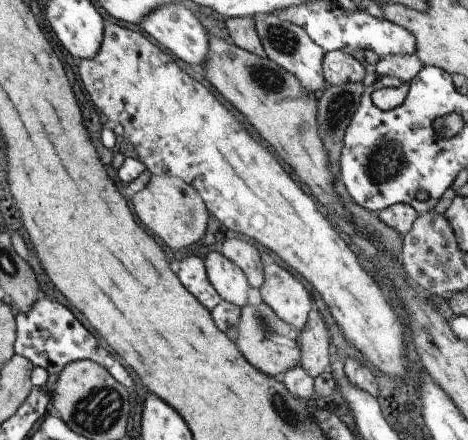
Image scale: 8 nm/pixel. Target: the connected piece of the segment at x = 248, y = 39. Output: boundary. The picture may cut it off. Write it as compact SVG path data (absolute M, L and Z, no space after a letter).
M228 17L226 27L233 44L258 57L267 58L252 17Z

